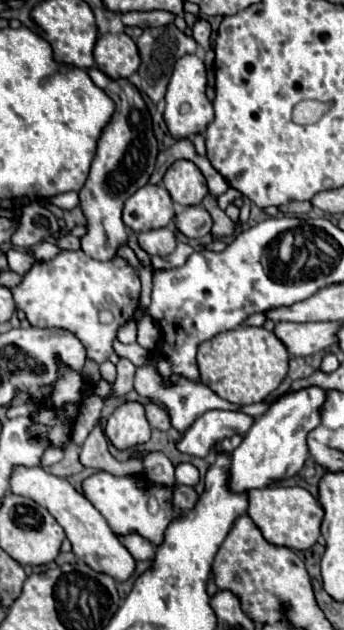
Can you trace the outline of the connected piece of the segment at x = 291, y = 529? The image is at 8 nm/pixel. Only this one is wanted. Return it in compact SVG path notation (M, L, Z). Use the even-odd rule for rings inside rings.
M263 487L249 491L249 517L261 529L263 537L281 547L289 549L311 549L321 537L323 507L303 487Z

